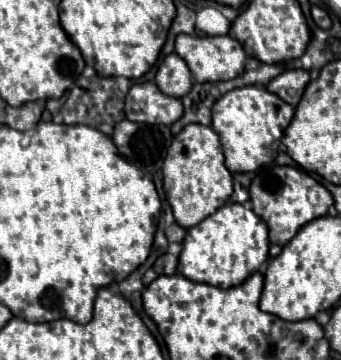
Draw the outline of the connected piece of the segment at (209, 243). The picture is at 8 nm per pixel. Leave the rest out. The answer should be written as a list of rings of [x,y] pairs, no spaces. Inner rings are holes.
[[[229,201],[219,211],[203,219],[199,225],[187,229],[177,269],[191,281],[227,289],[241,285],[267,259],[269,259],[269,237],[265,221],[259,219],[249,207]]]

